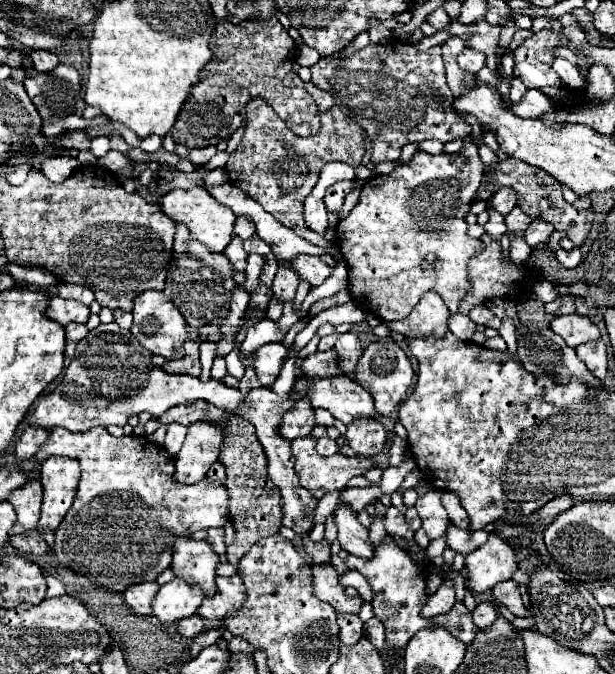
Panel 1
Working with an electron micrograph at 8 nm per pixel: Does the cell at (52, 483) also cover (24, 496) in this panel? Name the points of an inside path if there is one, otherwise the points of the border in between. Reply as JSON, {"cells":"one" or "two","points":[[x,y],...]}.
{"cells":"two","points":[[36,530],[37,523],[40,519],[41,505],[43,502],[44,495],[43,486],[40,480]]}

